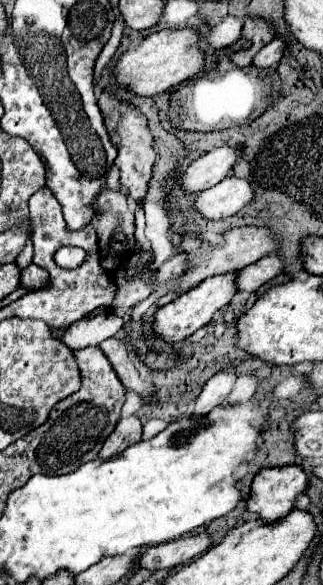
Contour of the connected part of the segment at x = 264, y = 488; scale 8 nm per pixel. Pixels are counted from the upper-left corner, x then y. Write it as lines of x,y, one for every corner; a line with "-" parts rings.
264,467
256,473
246,511
256,513
264,521
282,519
292,511
292,501
306,489
306,475
300,467

